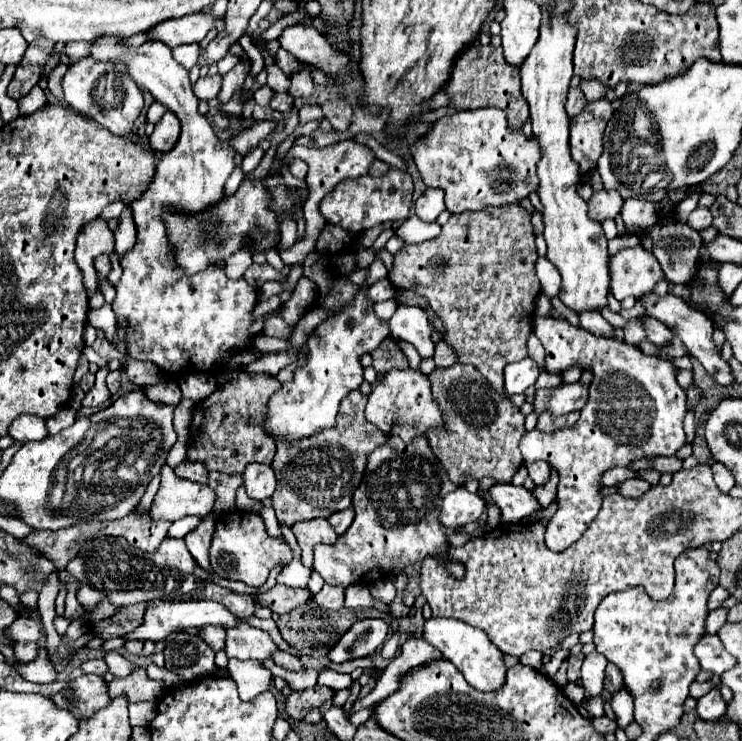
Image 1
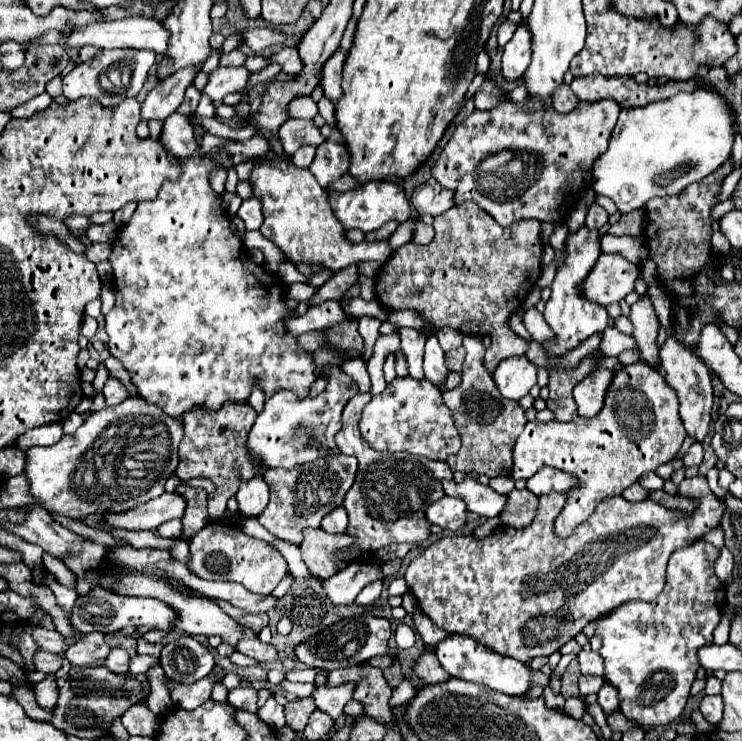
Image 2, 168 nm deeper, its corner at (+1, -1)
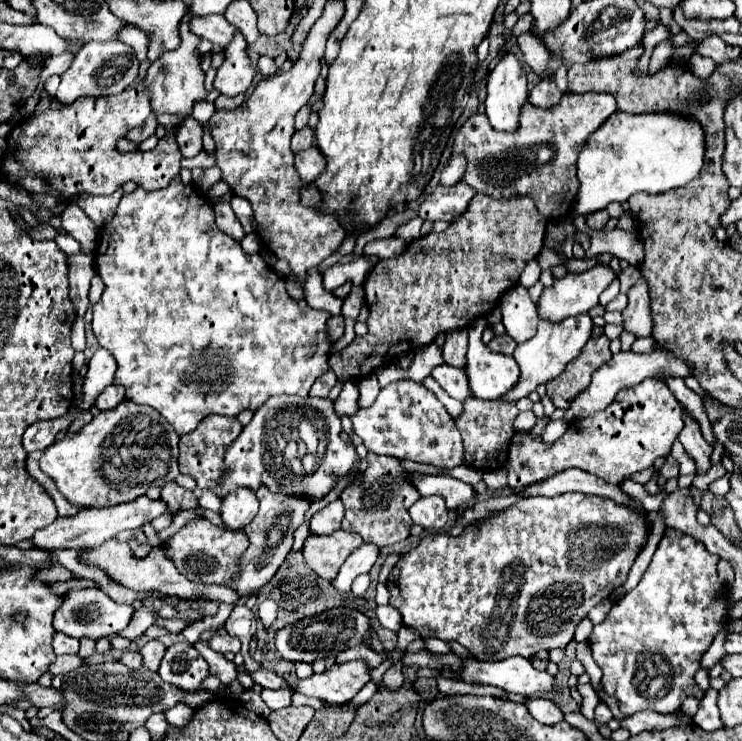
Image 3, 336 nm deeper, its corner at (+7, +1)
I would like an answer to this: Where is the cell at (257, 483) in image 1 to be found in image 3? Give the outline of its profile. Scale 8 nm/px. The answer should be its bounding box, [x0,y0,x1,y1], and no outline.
[220,489,258,531]

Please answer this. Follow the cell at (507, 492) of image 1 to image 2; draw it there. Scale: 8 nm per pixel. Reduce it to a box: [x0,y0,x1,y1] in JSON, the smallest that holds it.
[444,479,508,517]

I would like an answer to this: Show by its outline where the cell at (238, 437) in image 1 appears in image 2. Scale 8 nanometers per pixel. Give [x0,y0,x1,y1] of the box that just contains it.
[176,401,262,521]

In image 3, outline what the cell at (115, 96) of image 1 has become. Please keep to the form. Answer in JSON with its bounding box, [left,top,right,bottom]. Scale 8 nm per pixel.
[56,41,138,105]

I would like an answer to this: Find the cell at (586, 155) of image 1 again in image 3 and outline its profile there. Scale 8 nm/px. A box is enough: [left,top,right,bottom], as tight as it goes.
[454,93,616,221]

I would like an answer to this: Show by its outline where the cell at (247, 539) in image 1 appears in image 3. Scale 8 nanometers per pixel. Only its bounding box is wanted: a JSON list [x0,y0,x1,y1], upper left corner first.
[166,519,248,583]

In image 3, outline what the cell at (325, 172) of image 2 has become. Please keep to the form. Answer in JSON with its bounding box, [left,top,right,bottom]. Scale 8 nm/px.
[294,147,326,185]

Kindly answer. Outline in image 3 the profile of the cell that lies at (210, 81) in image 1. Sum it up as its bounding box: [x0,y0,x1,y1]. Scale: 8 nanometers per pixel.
[214,33,256,95]

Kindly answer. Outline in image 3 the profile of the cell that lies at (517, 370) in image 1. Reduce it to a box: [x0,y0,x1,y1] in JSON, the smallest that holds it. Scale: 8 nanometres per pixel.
[466,319,518,399]

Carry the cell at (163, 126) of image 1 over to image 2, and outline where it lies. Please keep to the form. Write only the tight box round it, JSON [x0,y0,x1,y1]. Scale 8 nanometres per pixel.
[160,113,196,159]

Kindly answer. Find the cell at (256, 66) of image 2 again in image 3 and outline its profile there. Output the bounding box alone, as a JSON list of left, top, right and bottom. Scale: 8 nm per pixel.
[258,55,278,77]

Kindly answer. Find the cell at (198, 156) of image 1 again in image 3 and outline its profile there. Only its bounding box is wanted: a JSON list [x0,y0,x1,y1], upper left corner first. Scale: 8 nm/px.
[92,181,332,435]

